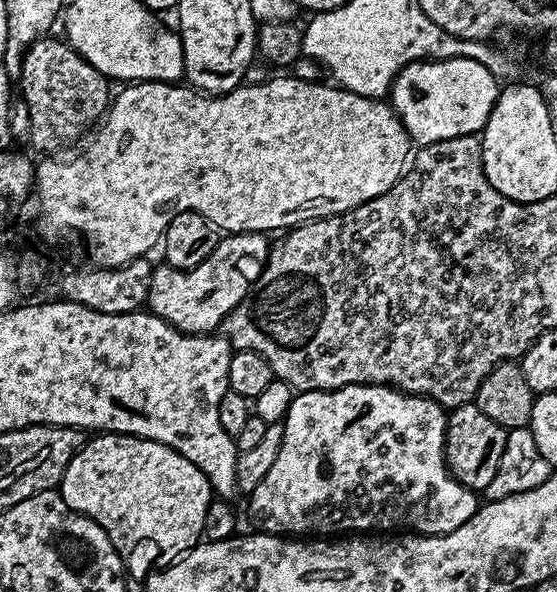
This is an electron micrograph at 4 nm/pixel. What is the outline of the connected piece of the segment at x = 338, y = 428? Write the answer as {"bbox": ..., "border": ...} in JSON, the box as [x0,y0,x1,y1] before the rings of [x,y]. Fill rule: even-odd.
{"bbox":[249,385,481,537],"border":[[[346,385],[340,389],[308,389],[296,392],[292,396],[291,406],[281,424],[283,426],[281,451],[277,451],[277,459],[266,473],[265,479],[261,479],[260,485],[249,495],[251,517],[255,520],[256,530],[276,535],[363,535],[368,531],[410,531],[415,535],[440,537],[442,533],[457,531],[457,527],[468,521],[481,504],[480,498],[472,490],[461,485],[447,469],[447,460],[443,454],[447,413],[443,406],[438,405],[433,399],[415,397],[412,393],[401,393],[397,389],[392,389],[390,385]]]}

